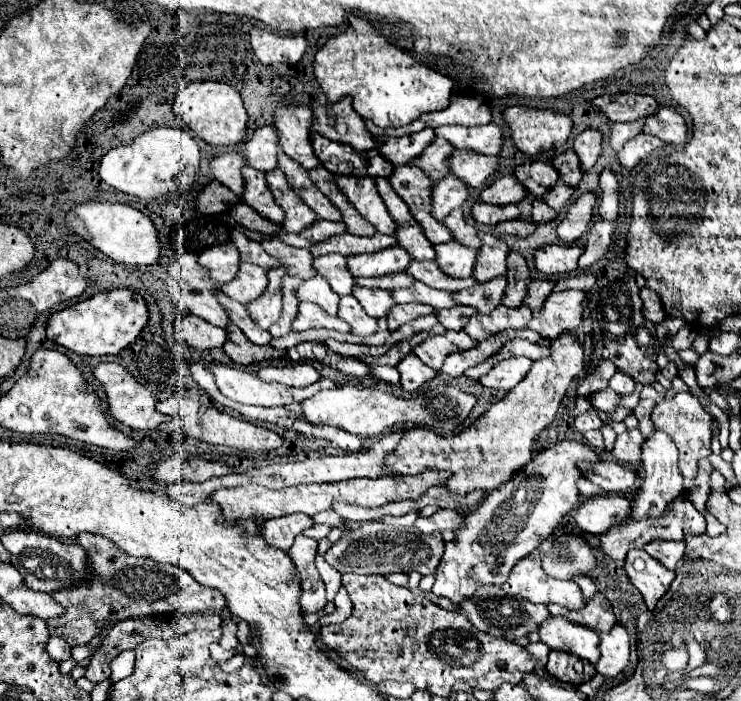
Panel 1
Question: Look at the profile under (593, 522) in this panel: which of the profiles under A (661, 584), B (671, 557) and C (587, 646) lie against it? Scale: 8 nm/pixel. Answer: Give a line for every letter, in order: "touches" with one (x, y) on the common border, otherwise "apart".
A: apart
B: apart
C: apart

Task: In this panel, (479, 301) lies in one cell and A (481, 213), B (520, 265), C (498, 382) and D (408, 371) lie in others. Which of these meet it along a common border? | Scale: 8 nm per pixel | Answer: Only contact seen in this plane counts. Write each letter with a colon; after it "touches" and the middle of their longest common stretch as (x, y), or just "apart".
A: apart
B: touches (504, 289)
C: apart
D: apart

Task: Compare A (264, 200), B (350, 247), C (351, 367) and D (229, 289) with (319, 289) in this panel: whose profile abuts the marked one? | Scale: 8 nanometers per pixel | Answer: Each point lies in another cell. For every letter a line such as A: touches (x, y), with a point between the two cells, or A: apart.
A: apart
B: apart
C: apart
D: apart

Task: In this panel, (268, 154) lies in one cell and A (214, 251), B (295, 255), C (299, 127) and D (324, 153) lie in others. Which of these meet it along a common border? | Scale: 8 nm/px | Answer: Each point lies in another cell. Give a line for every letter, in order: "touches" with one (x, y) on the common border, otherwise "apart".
A: apart
B: apart
C: touches (278, 136)
D: apart

